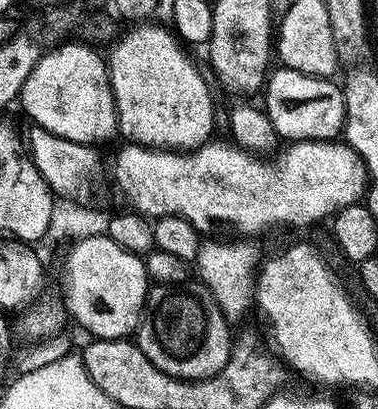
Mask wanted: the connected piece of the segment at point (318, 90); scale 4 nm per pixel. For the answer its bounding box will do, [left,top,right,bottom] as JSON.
[263,68,344,142]

